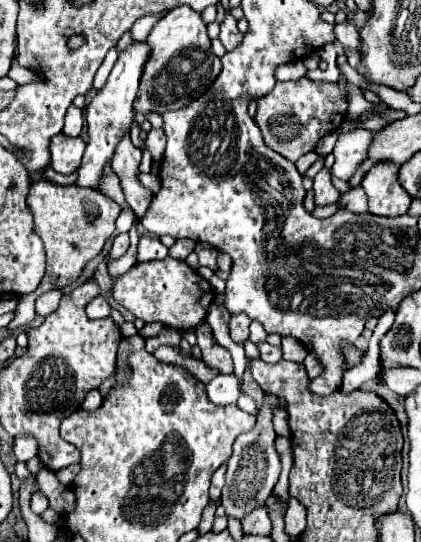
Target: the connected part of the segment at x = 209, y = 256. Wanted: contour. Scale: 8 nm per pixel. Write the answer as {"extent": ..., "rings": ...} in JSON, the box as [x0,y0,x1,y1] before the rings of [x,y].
{"extent":[194,242,219,270],"rings":[[[198,242],[198,244],[196,244],[196,248],[194,248],[194,252],[198,254],[201,266],[205,266],[213,270],[217,269],[216,258],[219,251],[216,250],[216,248],[212,248],[212,246],[210,246],[210,244],[206,244],[206,242]]]}

